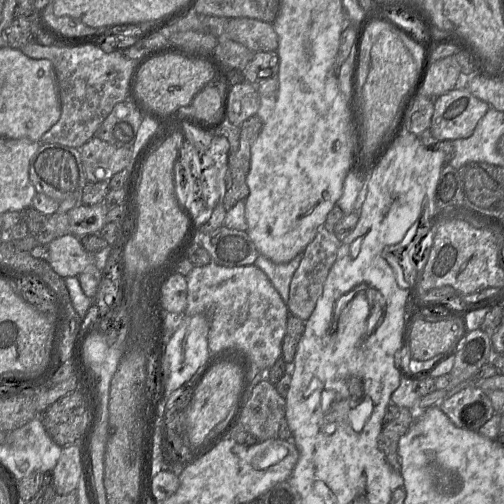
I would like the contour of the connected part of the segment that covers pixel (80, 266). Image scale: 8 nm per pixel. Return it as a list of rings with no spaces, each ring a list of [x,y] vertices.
[[[71,233],[52,240],[47,246],[48,263],[62,278],[78,277],[87,267],[101,261],[101,258],[88,253],[80,239]]]

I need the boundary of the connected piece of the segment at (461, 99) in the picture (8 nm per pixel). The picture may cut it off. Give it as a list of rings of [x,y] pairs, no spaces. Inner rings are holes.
[[[454,88],[434,99],[430,132],[438,141],[468,138],[489,108],[469,90]]]

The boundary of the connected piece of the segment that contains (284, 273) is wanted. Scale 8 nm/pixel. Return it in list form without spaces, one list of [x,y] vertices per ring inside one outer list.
[[[300,253],[288,263],[277,264],[267,257],[259,255],[253,265],[265,273],[273,287],[280,294],[283,302],[287,304],[289,300],[290,283],[302,258],[303,253]]]

